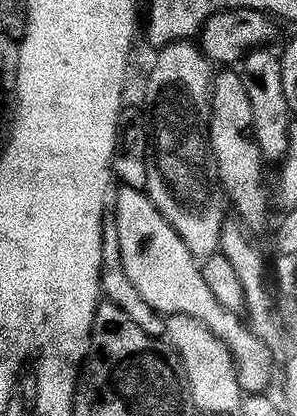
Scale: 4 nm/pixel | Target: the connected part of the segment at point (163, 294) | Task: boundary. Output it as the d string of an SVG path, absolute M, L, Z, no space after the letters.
M123 186L117 190L116 199L117 195L114 222L120 236L121 256L125 273L137 292L163 317L188 318L209 327L229 349L239 370L238 380L243 392L248 395L265 394L274 373L274 359L269 347L253 333L251 326L242 325L241 318L233 317L218 303L205 281L199 262L149 196Z

